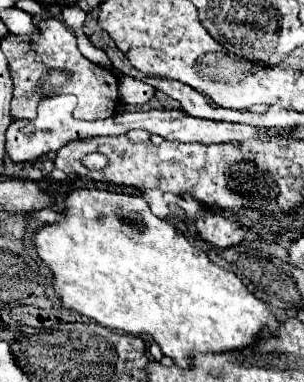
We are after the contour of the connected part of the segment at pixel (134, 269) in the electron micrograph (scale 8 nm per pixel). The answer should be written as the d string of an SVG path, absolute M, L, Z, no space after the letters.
M69 189L65 203L61 221L43 223L33 233L33 247L37 257L53 273L53 291L61 307L95 319L109 329L149 335L177 365L191 365L191 351L209 353L249 347L259 339L265 325L275 333L277 319L269 307L255 297L235 273L215 265L207 253L179 233L171 221L153 215L141 195Z

